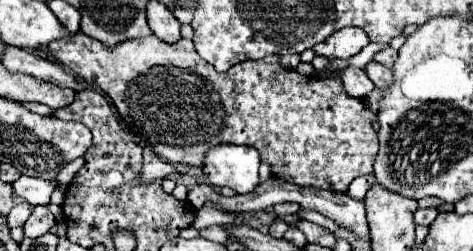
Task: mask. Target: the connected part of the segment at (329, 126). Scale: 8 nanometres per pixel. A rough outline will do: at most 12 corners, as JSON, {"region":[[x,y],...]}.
{"region":[[191,39],[49,51],[135,139],[203,167],[255,147],[275,177],[345,193],[377,117],[277,55],[219,73]]}

